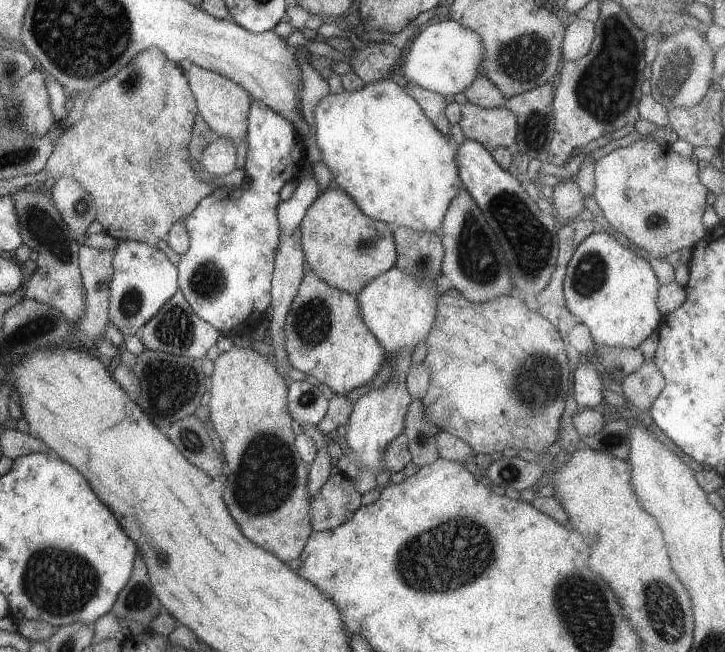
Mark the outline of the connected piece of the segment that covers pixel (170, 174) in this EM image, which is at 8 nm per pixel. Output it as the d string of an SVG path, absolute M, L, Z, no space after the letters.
M156 48L141 51L138 55L135 55L134 59L131 59L129 66L123 68L123 72L115 74L111 80L99 84L99 86L89 92L89 97L84 101L84 107L81 110L83 112L81 120L79 120L78 124L63 129L63 133L53 145L52 151L46 160L46 165L39 173L35 174L34 178L37 179L38 183L45 178L53 179L54 181L59 177L74 179L92 196L94 207L96 208L95 219L102 226L101 232L112 236L118 241L139 241L153 246L156 246L156 242L159 240L165 241L170 226L180 216L185 217L188 215L202 198L205 198L213 191L209 182L211 177L206 182L200 178L195 178L193 169L191 169L191 161L187 158L191 125L197 110L194 96L190 91L186 78L186 65L167 60L167 57Z

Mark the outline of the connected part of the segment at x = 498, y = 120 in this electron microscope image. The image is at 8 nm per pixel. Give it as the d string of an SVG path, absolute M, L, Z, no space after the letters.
M464 103L457 123L466 139L477 141L489 152L509 146L516 138L515 116L504 106L486 109Z

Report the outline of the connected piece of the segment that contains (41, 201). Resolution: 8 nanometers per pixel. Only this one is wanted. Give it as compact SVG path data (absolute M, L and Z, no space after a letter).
M35 186L13 188L10 192L13 199L21 240L33 251L36 262L35 273L31 279L22 284L23 299L33 299L59 309L64 318L77 322L84 314L84 286L78 267L77 234L75 234L60 217L49 194Z

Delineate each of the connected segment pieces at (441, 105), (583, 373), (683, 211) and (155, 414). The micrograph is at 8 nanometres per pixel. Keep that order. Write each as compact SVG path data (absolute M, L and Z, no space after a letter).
M411 81L407 82L405 90L413 100L417 101L417 104L422 108L423 114L428 116L435 128L438 128L444 135L449 137L451 126L443 113L446 107L444 96L421 88L417 83Z
M584 357L577 370L574 372L573 398L579 408L590 409L601 402L603 396L603 384L601 375L597 374L596 366L591 358Z
M635 141L625 147L608 152L594 163L594 189L592 196L608 224L629 240L631 247L643 248L656 259L671 252L690 248L706 233L702 216L706 207L707 189L700 183L694 158L679 156L666 142Z
M145 348L136 356L136 362L131 368L138 378L139 394L134 401L163 434L176 420L193 415L193 410L199 405L199 399L205 390L201 361L202 359L188 359Z

